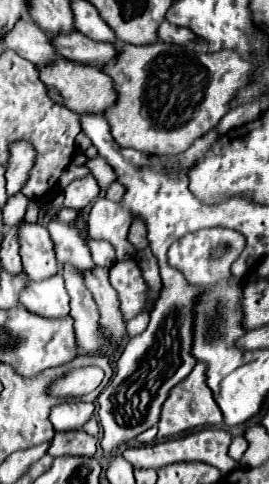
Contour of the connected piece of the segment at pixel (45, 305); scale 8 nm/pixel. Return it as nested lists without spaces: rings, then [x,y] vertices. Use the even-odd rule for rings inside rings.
[[[54,275],[42,281],[28,281],[26,291],[18,297],[20,305],[26,307],[30,313],[42,317],[64,317],[68,315],[68,295],[62,283],[62,275]]]

